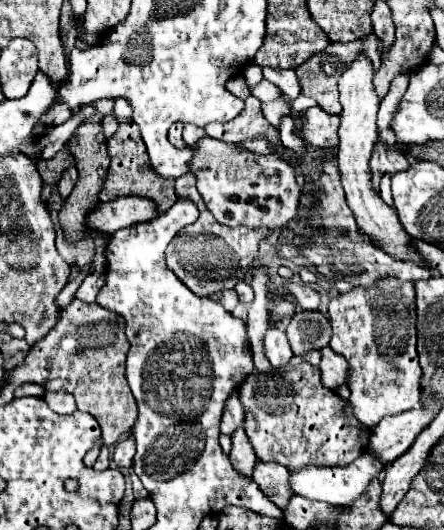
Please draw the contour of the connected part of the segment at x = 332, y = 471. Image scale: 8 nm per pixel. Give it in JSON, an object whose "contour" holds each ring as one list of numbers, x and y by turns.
{"contour":[[363,452,363,456,359,456,359,460,351,462,345,468,307,466,299,472,291,472,291,490,309,500,327,502,333,506,347,506,347,504,353,504,355,500,359,500,359,496,363,496,363,492,367,492,369,482,373,478,379,478,379,474,383,470,385,470,385,464,379,460,379,456,375,456,371,452]]}

